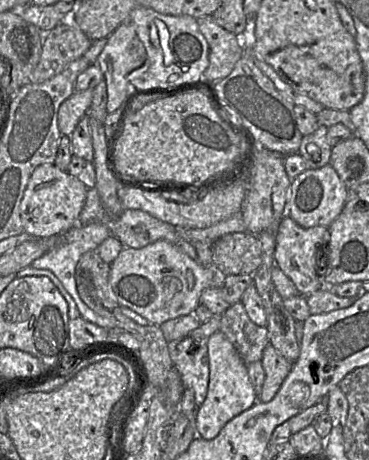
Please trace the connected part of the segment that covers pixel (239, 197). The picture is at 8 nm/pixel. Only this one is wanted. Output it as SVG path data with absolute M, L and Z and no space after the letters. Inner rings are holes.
M248 179L237 181L227 187L205 192L202 197L189 192L155 192L137 187L123 187L119 198L125 209L141 210L174 227L203 229L225 221L241 212L247 193Z

